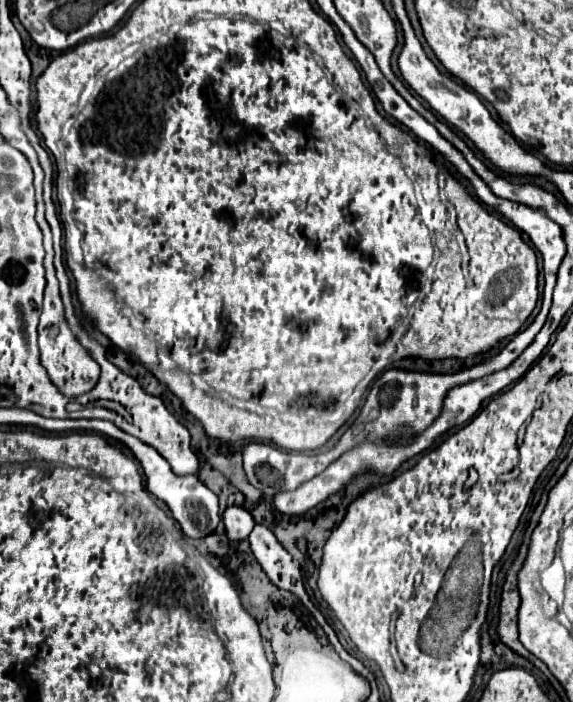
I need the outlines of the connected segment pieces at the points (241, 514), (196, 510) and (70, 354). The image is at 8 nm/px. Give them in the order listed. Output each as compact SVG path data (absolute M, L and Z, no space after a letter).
M230 506L224 512L224 524L226 524L226 536L234 542L240 542L250 536L256 522L248 510L240 506Z
M24 410L24 418L28 418L28 426L36 426L40 430L46 430L46 432L72 432L72 430L88 430L88 432L98 432L98 434L106 434L118 442L122 442L136 458L138 462L142 464L144 468L144 474L146 474L146 486L150 490L150 494L154 494L158 500L162 500L174 520L182 526L182 532L188 536L188 538L204 538L208 536L208 532L214 532L216 528L216 520L220 520L220 514L218 514L218 496L206 488L198 476L192 476L192 474L186 474L186 476L178 476L172 472L170 464L148 444L144 444L142 440L138 440L136 436L130 436L126 434L124 430L120 430L116 424L108 422L108 420L50 420L50 418L40 418L38 414L30 412L30 410Z
M64 308L62 310L42 310L40 324L38 324L38 346L40 346L40 364L46 368L52 384L66 398L78 398L96 386L100 366L76 342L76 338L72 338L72 332L68 330L68 324L64 322Z

